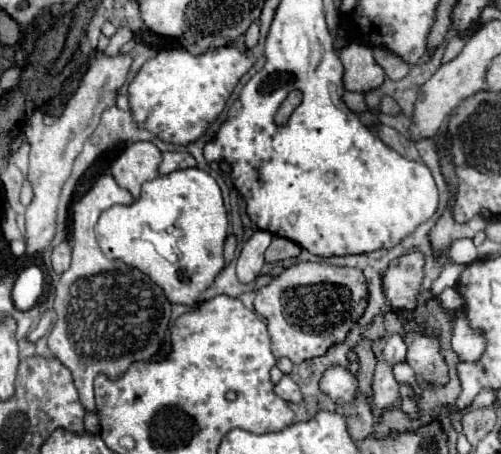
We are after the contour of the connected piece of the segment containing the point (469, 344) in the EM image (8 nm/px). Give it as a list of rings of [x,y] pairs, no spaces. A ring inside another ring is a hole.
[[[463,308],[457,310],[457,322],[455,322],[451,344],[463,362],[477,362],[485,352],[485,334],[469,326]]]

